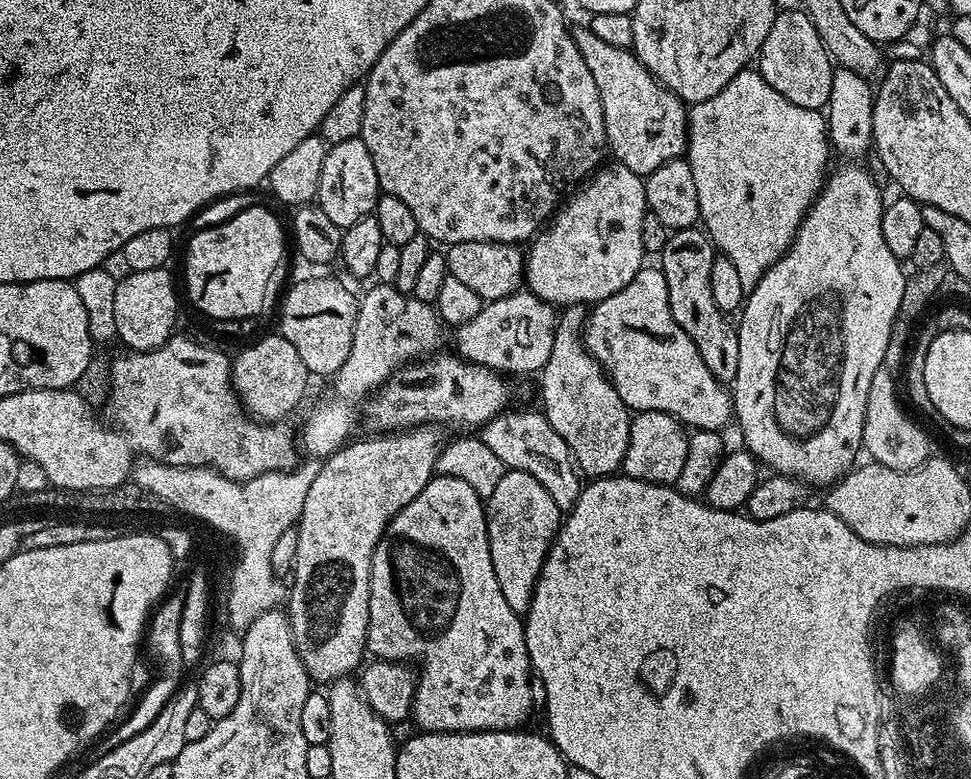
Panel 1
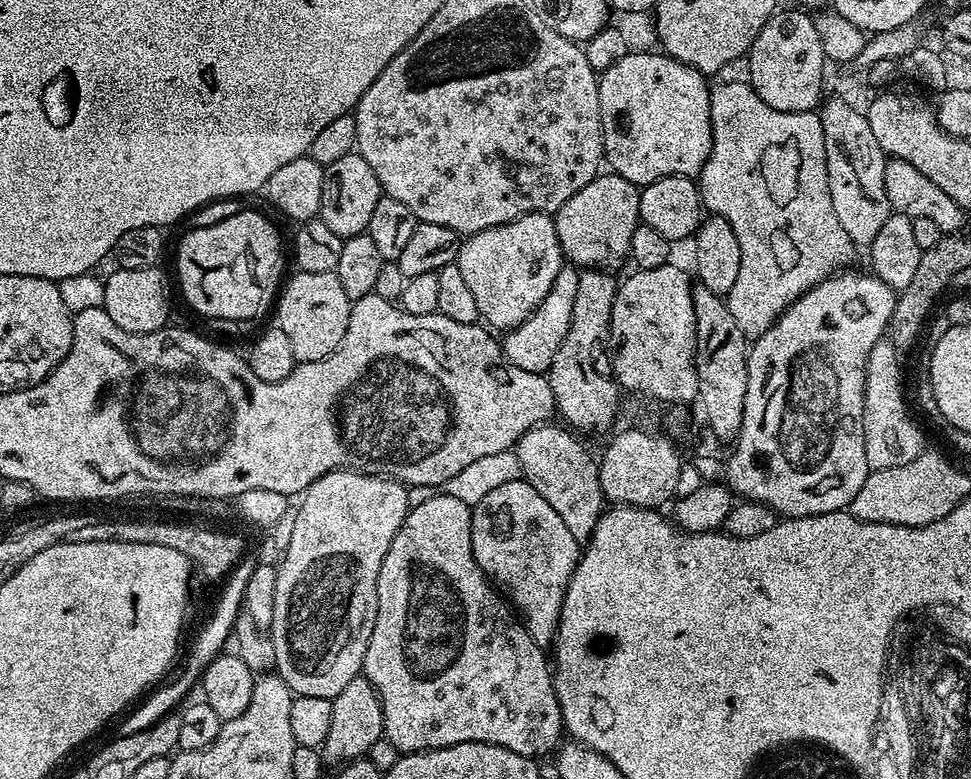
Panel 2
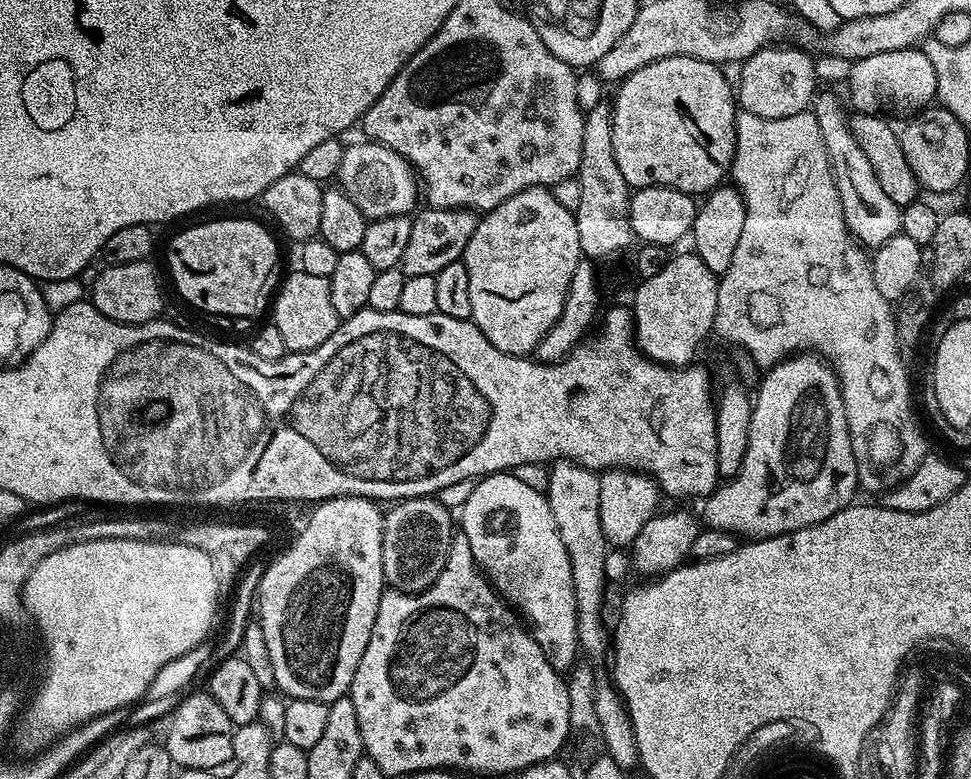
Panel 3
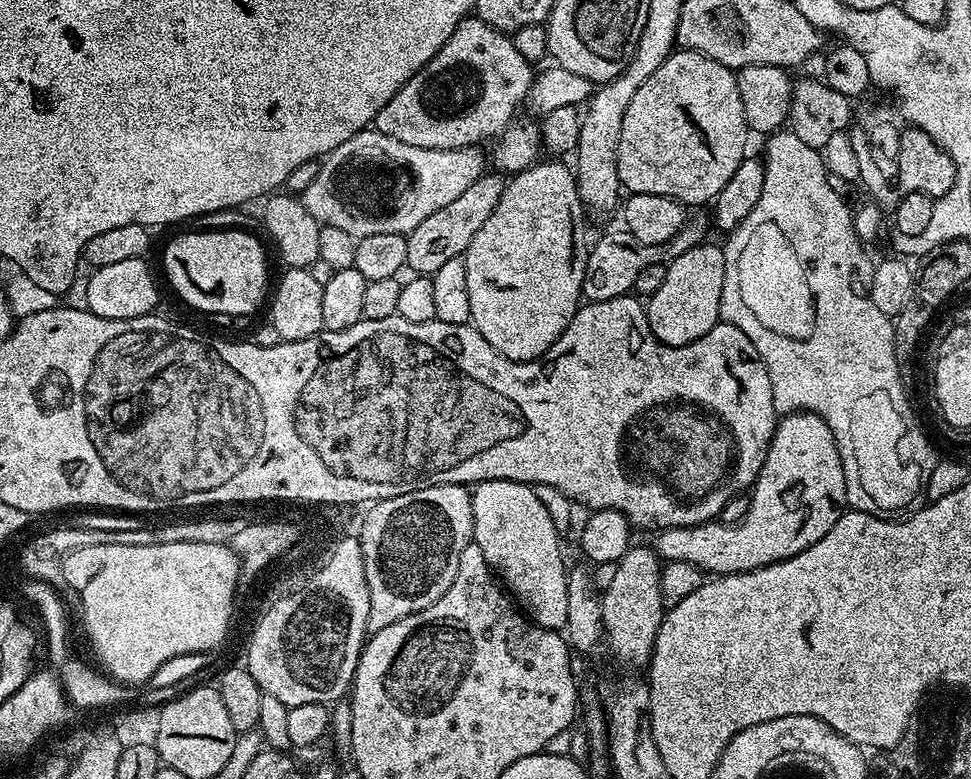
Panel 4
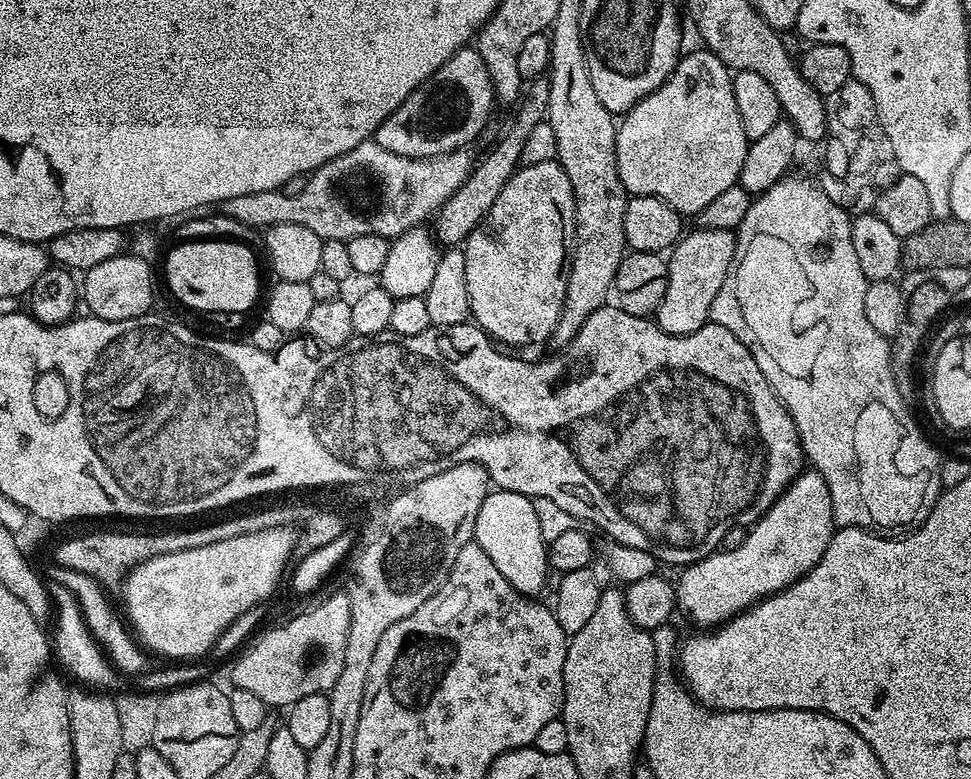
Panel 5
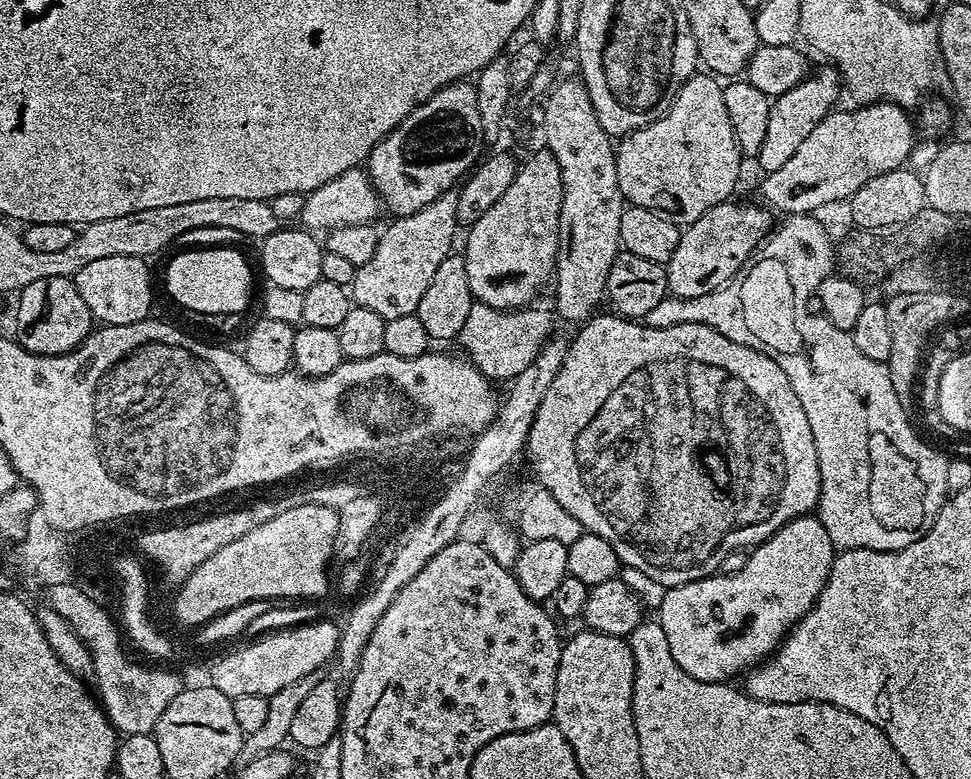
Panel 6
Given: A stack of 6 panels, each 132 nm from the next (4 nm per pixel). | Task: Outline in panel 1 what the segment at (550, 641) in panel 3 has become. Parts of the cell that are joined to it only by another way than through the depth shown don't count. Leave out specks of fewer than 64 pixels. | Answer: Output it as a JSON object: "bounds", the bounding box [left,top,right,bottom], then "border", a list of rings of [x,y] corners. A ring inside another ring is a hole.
{"bounds":[486,470,562,613],"border":[[[508,470],[494,494],[486,498],[486,511],[490,558],[494,562],[494,574],[498,574],[498,586],[502,586],[502,598],[506,598],[510,610],[527,613],[540,571],[560,530],[562,510],[538,478],[529,472]]]}

